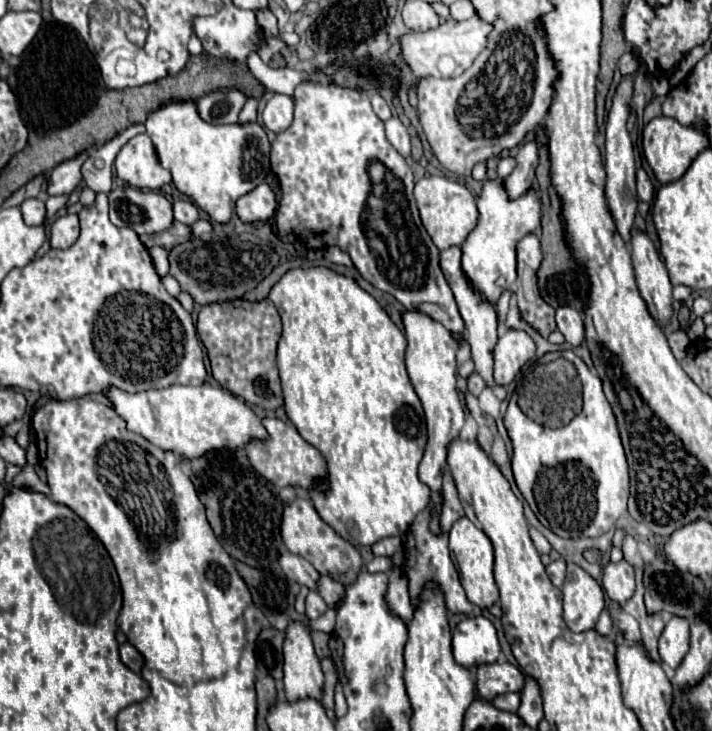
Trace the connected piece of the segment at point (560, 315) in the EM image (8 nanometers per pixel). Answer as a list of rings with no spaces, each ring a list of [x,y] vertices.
[[[562,306],[556,310],[556,324],[558,330],[564,334],[570,346],[580,346],[584,342],[584,320],[578,310],[570,306]]]

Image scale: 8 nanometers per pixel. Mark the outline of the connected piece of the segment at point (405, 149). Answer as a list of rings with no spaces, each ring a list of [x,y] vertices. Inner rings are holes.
[[[392,116],[390,120],[386,120],[386,136],[388,136],[390,144],[402,156],[408,156],[410,154],[410,134],[408,134],[406,126],[400,122],[398,116]]]

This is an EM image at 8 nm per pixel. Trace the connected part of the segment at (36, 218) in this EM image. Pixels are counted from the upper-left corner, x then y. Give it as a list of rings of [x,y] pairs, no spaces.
[[[28,198],[28,200],[22,202],[20,212],[22,212],[24,222],[28,226],[40,226],[40,224],[44,224],[44,214],[46,214],[44,200],[40,200],[40,198]]]

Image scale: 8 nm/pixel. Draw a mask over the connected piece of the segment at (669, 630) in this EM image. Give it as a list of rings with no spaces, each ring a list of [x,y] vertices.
[[[674,616],[664,628],[658,648],[662,662],[676,668],[690,648],[690,622],[682,616]]]

